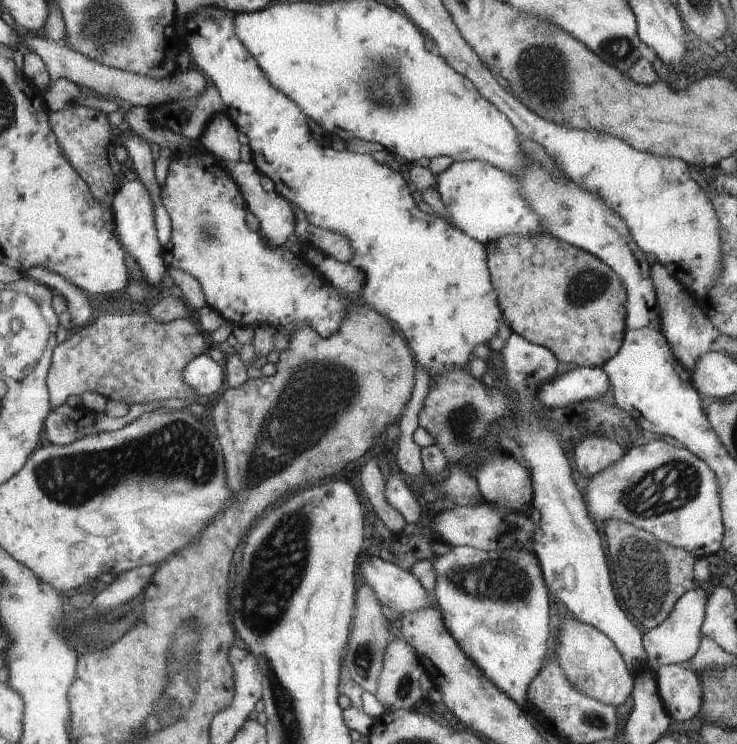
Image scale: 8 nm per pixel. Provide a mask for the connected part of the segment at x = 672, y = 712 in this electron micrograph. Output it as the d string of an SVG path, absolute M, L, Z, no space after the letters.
M666 665L655 673L659 697L670 718L684 722L697 716L703 701L702 685L695 670L686 665Z

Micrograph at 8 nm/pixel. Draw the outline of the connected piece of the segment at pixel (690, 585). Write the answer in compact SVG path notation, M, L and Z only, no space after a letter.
M608 519L603 525L616 592L628 612L646 630L655 629L666 620L683 594L698 587L693 569L696 558L684 548L658 540L653 534L630 523Z

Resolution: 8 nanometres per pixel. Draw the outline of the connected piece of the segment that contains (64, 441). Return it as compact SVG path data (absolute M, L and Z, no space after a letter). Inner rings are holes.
M68 403L59 407L51 407L50 414L46 417L44 430L46 430L46 438L55 445L69 445L74 441L82 438L82 436L97 435L93 420L94 412L89 412L85 407L70 407ZM78 416L86 416L86 422L82 422L84 426L80 426L80 422L74 422Z

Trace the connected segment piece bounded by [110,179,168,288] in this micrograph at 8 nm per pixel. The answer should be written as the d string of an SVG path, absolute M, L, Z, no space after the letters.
M142 181L124 182L115 192L110 206L113 213L114 231L123 249L136 261L142 272L143 280L153 288L158 286L166 274L168 266L163 259L163 246L157 239L156 227L154 226L153 204L149 192Z

